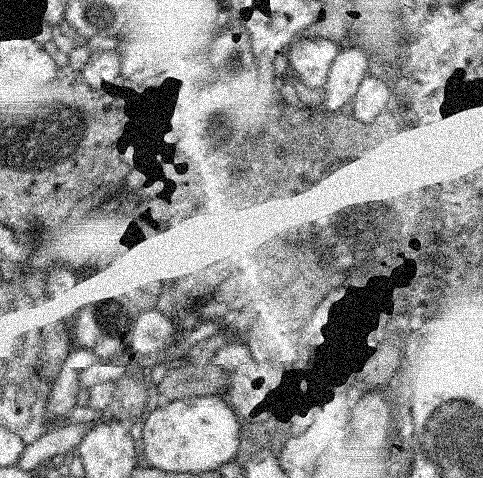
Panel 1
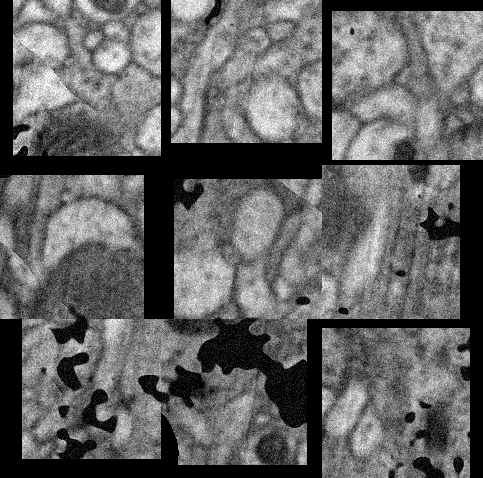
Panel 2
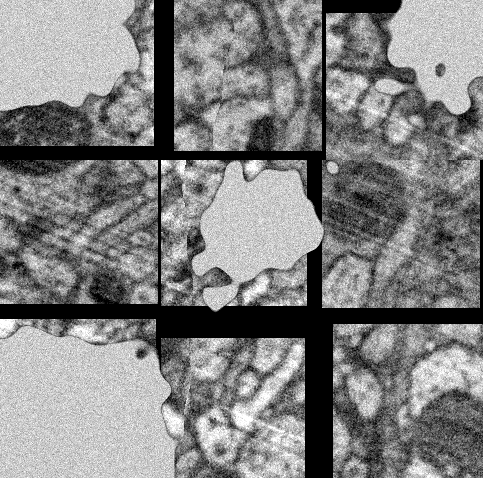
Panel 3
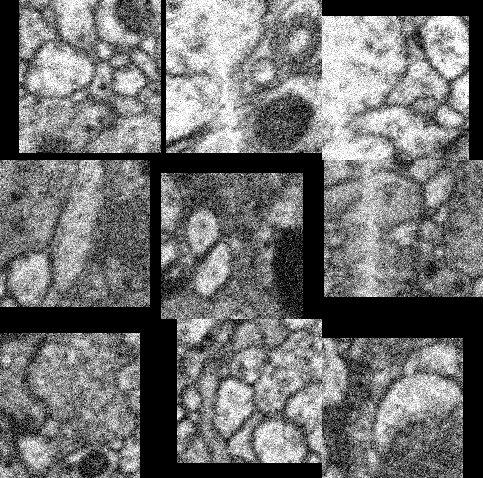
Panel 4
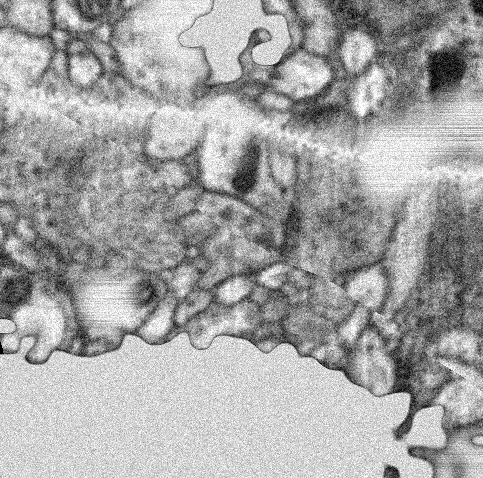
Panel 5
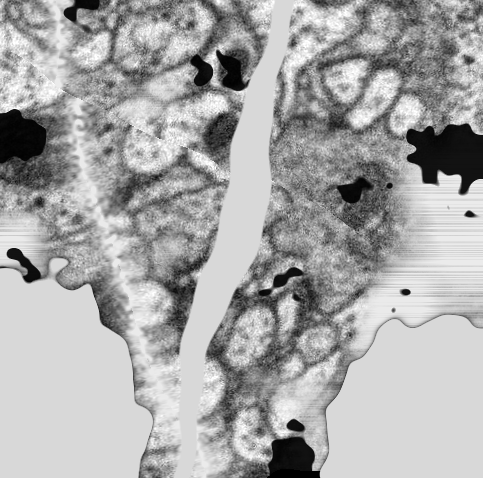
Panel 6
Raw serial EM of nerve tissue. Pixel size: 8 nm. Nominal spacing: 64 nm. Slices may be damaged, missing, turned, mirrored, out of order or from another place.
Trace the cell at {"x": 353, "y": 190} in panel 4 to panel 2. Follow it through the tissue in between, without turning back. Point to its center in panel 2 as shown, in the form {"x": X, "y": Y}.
{"x": 28, "y": 373}

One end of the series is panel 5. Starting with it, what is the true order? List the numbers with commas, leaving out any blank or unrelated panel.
5, 4, 2, 3, 1, 6

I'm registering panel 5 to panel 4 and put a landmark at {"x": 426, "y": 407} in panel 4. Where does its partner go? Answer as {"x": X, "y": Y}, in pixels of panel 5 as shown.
{"x": 473, "y": 409}

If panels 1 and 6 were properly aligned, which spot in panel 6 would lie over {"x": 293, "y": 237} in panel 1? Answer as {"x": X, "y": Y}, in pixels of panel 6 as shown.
{"x": 335, "y": 234}

